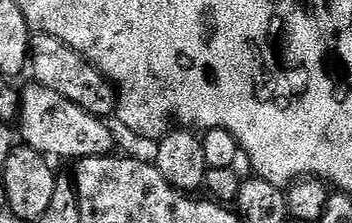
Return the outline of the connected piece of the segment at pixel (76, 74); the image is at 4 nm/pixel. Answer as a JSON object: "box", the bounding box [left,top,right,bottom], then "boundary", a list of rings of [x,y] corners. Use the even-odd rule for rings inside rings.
{"box":[28,34,116,119],"boundary":[[[35,34],[30,41],[28,67],[31,72],[34,70],[33,78],[37,82],[43,83],[48,89],[52,89],[56,93],[60,93],[60,97],[80,105],[80,109],[84,109],[89,115],[95,115],[98,119],[106,119],[115,114],[116,92],[113,86],[108,82],[106,76],[101,75],[84,56],[73,51],[68,45],[64,45],[64,41],[60,41],[56,37]]]}

